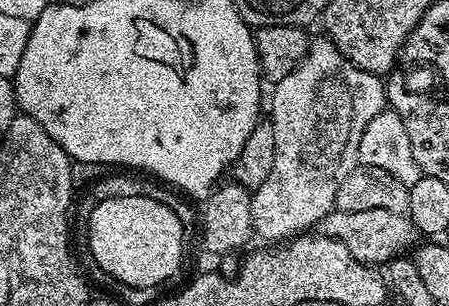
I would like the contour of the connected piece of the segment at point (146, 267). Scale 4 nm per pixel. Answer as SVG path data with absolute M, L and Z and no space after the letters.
M108 196L107 199L94 205L90 209L91 217L87 220L87 248L91 251L91 256L95 259L95 264L107 276L112 276L116 280L116 285L126 286L128 288L154 288L158 289L159 284L163 284L179 267L183 264L183 228L179 224L175 224L179 220L179 216L170 208L169 205L163 204L159 208L160 201L154 196Z

